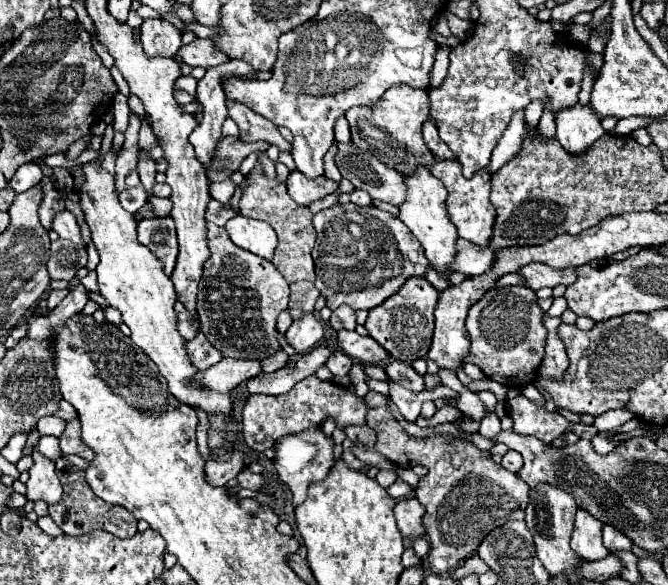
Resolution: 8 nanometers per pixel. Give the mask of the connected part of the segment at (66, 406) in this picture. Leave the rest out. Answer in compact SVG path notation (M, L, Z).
M62 399L62 401L60 401L60 407L58 407L58 411L56 411L54 415L56 415L56 417L60 417L62 421L72 421L72 419L76 419L76 415L78 415L78 413L74 411L74 407L72 407L70 403L66 403L66 401Z

